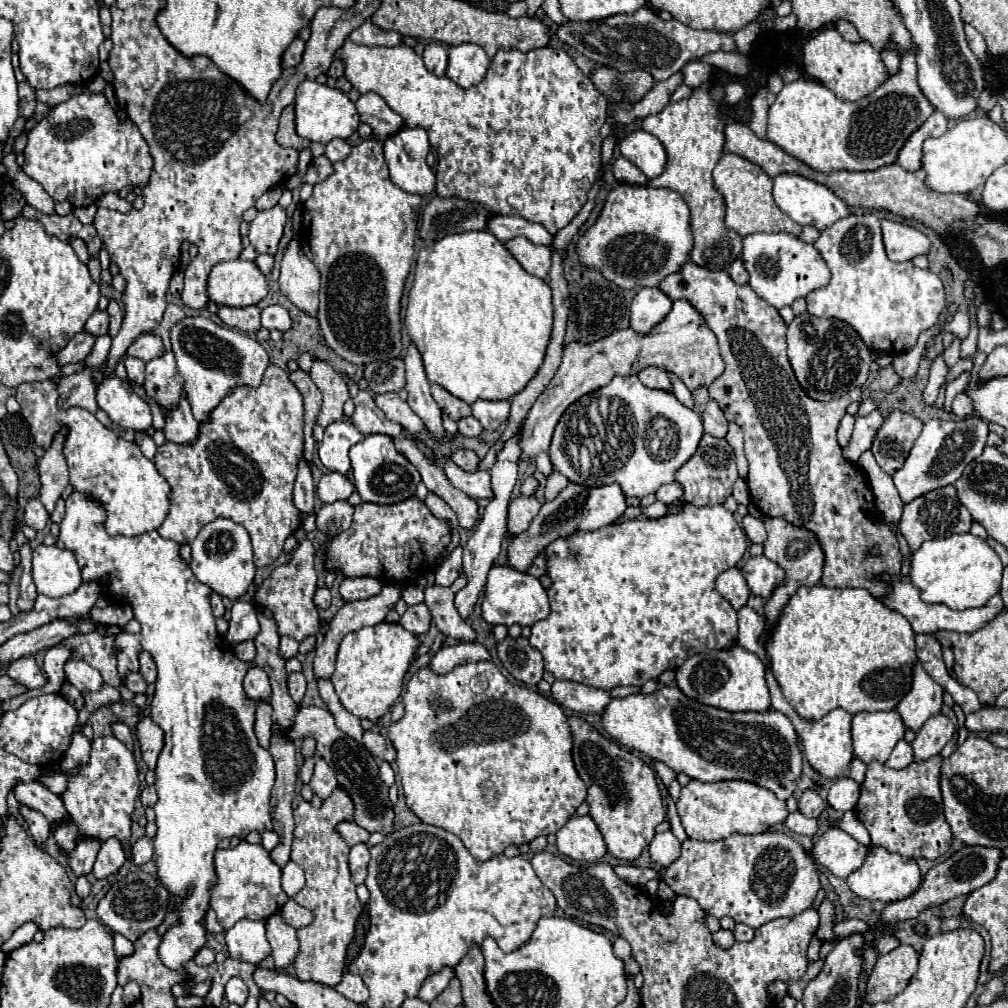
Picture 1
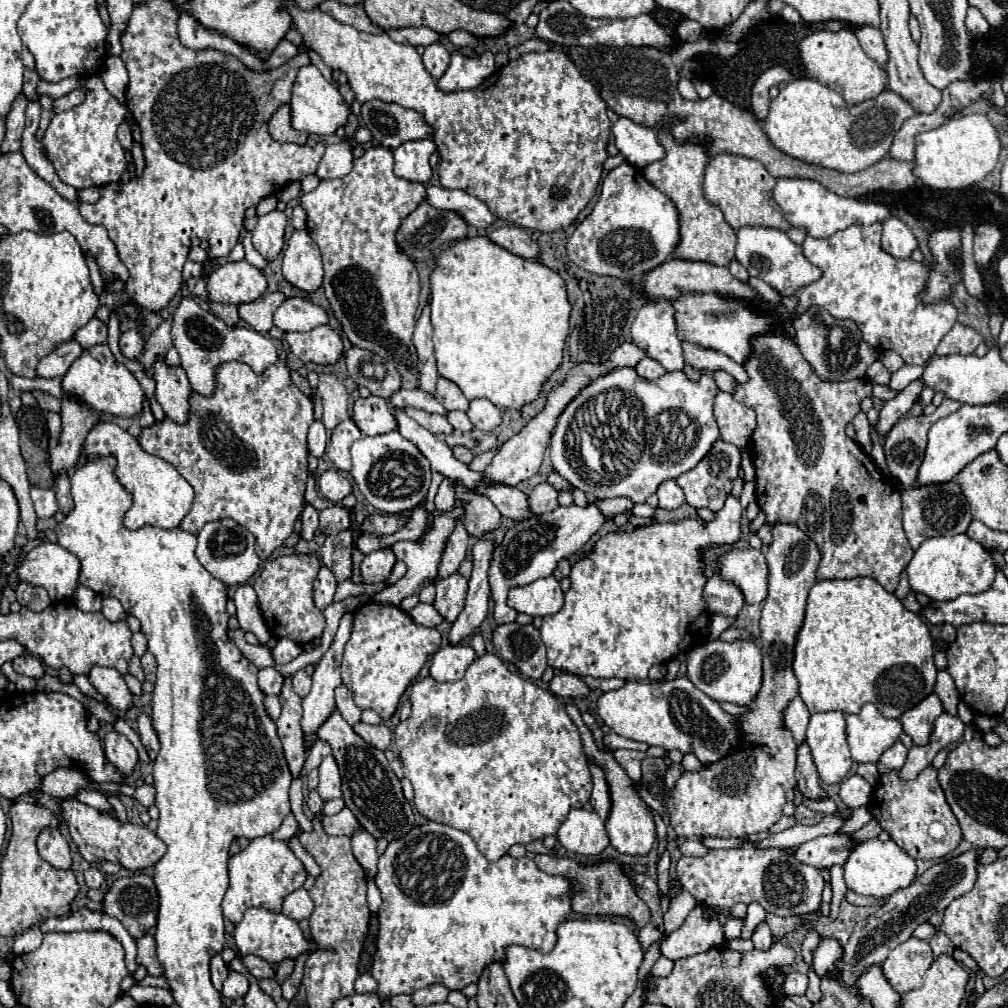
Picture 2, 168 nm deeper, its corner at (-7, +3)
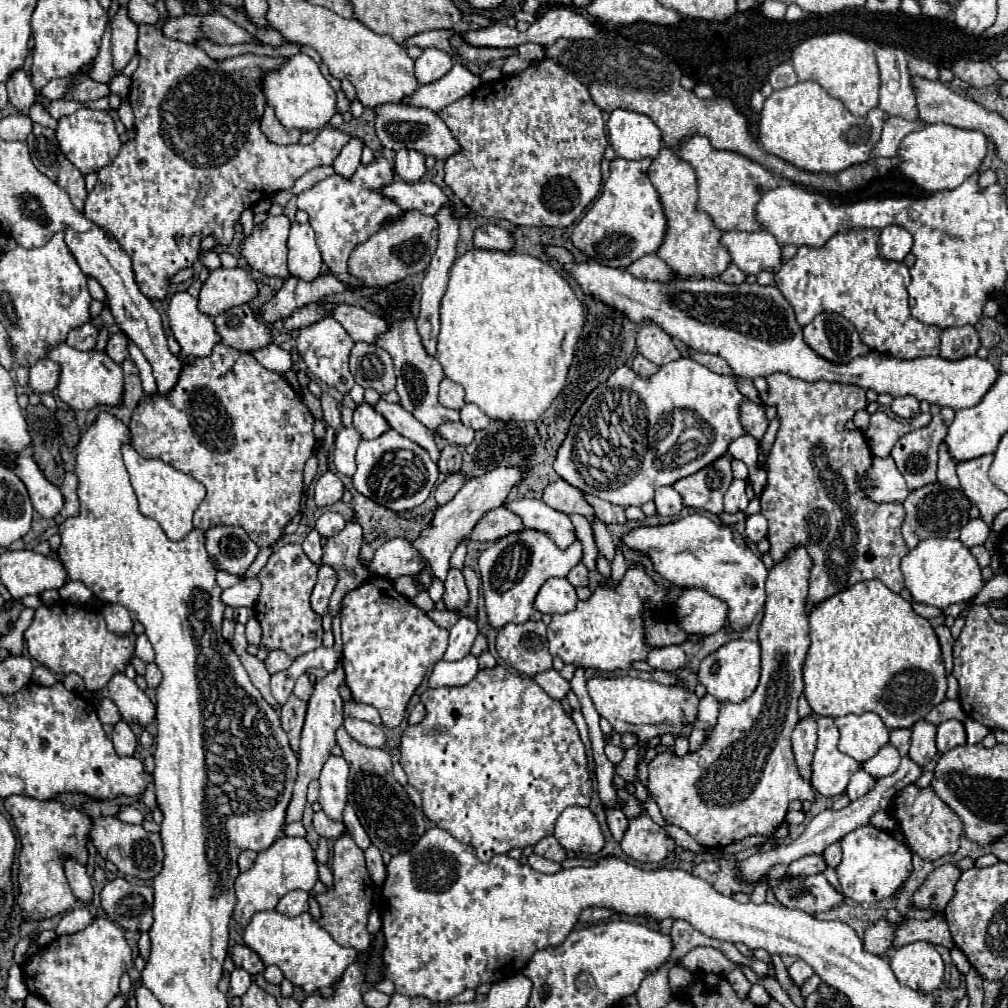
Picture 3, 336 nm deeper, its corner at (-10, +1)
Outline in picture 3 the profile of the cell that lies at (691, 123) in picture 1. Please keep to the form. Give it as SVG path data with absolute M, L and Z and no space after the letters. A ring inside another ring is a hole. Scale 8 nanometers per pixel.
M664 147L652 161L648 177L658 191L664 213L668 217L666 239L656 255L666 261L680 277L718 277L732 263L732 259L726 247L722 247L720 243L722 231L714 225L712 217L696 209L698 181L690 163L678 157L676 151Z

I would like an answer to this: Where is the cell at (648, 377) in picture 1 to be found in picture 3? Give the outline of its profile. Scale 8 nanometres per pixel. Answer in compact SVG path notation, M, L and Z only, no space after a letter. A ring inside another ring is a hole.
M636 355L636 357L634 357L632 369L634 369L634 373L638 373L640 377L650 377L650 375L658 373L658 365L654 365L652 361L648 361L648 359L642 357L642 355Z

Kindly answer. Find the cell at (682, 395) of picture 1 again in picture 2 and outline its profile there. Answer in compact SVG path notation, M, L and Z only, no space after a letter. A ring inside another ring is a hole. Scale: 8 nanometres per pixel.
M667 299L645 303L631 325L633 343L651 359L659 361L667 371L683 369L681 341L675 333L675 315Z

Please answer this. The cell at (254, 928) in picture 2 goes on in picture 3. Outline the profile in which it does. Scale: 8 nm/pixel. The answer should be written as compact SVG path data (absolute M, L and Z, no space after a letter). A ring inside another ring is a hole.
M258 911L250 925L244 929L244 943L260 955L264 965L278 965L292 985L312 995L316 989L328 997L332 995L332 983L342 977L342 971L356 961L358 953L348 947L340 947L314 919L310 913L302 913L294 919L278 911Z

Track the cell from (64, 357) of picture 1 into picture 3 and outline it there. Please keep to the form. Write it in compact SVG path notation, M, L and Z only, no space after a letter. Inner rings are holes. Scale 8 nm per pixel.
M40 359L32 369L30 369L30 387L36 393L50 393L56 389L60 377L60 367L52 359Z

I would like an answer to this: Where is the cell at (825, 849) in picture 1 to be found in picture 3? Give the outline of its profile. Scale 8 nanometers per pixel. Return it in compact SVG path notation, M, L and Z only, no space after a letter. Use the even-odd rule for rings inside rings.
M804 855L788 865L788 875L816 875L826 869L826 861L822 855Z

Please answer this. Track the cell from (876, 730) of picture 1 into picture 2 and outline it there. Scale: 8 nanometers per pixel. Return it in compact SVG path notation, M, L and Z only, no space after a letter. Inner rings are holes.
M871 703L863 705L861 713L847 715L845 719L847 719L847 745L855 763L875 763L881 757L883 749L889 749L903 731L899 719L883 717Z

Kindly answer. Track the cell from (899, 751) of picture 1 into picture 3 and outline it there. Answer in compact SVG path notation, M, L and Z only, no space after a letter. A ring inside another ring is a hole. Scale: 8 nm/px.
M886 745L882 747L870 761L866 761L862 765L862 769L866 773L870 773L874 779L880 779L880 777L886 777L886 775L892 775L900 765L900 753L896 747L892 745Z

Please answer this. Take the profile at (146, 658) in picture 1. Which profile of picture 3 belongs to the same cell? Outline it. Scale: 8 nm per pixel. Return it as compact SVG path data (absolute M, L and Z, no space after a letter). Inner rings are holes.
M148 663L148 665L146 665L146 675L144 675L144 679L146 679L148 687L158 687L158 683L160 683L160 679L162 679L162 673L160 673L160 669L158 669L156 663Z

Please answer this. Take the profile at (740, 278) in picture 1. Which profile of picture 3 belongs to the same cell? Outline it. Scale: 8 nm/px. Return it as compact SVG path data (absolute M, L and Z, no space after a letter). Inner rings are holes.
M730 263L730 265L728 265L728 269L720 275L720 281L740 285L740 283L744 283L744 281L746 281L746 275L744 275L744 273L734 265L734 263Z

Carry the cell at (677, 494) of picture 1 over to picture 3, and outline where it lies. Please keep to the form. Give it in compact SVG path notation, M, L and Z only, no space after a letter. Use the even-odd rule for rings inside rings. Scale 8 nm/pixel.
M660 487L656 491L656 497L654 497L654 503L656 503L656 509L658 509L658 515L678 515L680 509L684 507L682 503L682 495L678 495L678 491L674 487Z

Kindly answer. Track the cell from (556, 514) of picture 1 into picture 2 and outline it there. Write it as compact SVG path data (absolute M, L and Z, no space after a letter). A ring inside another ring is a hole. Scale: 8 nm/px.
M589 503L587 507L579 505L557 507L553 513L543 513L527 521L519 521L515 527L511 527L505 533L503 543L495 547L489 567L489 587L491 599L495 603L493 607L495 621L501 625L513 623L517 619L517 611L509 609L507 605L507 593L511 587L523 587L541 577L551 577L557 563L579 553L603 523L605 523L603 513L597 509L595 503Z

